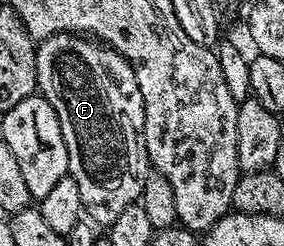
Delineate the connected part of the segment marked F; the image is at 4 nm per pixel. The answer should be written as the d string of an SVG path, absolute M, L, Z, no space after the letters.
M61 32L37 45L36 78L37 91L56 110L56 118L60 118L64 146L68 146L68 174L80 188L85 215L95 225L112 225L128 206L141 201L146 175L152 170L144 138L144 98L132 66L114 48L82 34Z

